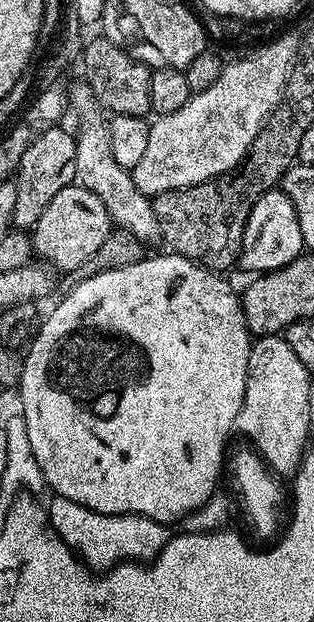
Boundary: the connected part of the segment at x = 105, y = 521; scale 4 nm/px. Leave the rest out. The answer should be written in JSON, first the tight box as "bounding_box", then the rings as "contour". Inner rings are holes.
{"bounding_box":[45,495,169,570],"contour":[[[52,495],[45,515],[68,548],[92,570],[106,570],[124,562],[150,562],[167,545],[169,532],[147,516],[106,516],[90,512],[85,506],[64,496]]]}

